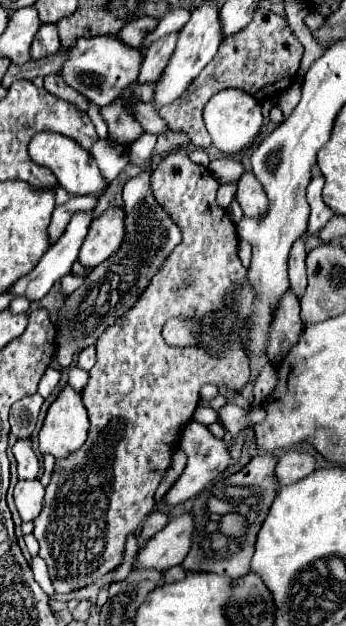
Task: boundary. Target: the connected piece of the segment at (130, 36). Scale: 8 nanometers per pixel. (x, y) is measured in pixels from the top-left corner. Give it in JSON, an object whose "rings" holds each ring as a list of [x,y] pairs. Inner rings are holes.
{"rings":[[[152,17],[134,19],[132,23],[128,23],[128,27],[124,27],[124,29],[118,31],[118,37],[120,37],[120,41],[126,43],[128,47],[138,49],[140,43],[142,43],[142,39],[144,39],[144,35],[150,33],[150,31],[156,27],[156,23],[158,23],[158,21],[152,19]]]}

